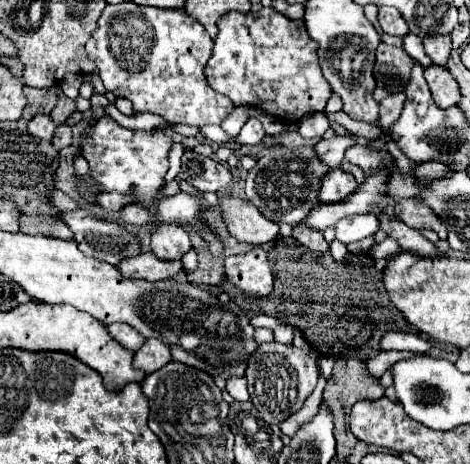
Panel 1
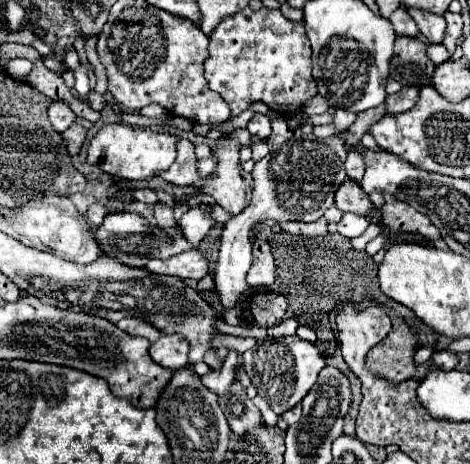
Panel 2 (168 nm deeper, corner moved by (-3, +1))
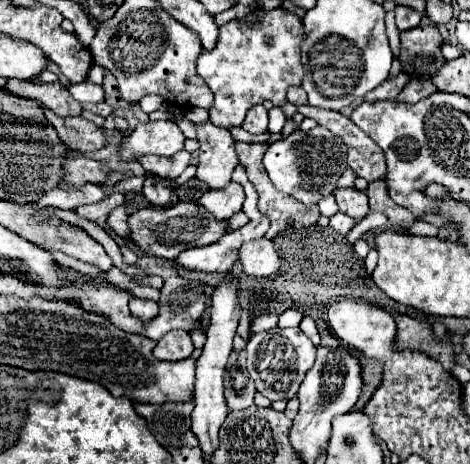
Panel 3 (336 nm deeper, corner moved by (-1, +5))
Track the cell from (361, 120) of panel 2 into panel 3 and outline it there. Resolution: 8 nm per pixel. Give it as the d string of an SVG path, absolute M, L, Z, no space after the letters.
M400 72L400 76L396 78L388 78L384 84L380 84L378 88L374 88L374 92L368 92L364 96L364 102L374 102L374 100L394 100L398 96L398 92L406 86L408 76Z

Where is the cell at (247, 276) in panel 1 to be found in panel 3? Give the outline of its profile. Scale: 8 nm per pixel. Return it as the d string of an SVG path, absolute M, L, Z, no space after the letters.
M264 236L260 240L252 240L242 244L240 256L244 262L244 272L248 276L264 278L274 274L280 268L280 258L274 244Z

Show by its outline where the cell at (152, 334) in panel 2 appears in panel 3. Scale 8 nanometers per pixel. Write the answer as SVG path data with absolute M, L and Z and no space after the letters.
M130 298L130 314L140 320L154 320L154 316L158 314L158 304L152 300L142 300L142 298Z

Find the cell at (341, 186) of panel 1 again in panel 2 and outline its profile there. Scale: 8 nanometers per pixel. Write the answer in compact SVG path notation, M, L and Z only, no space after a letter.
M346 180L336 192L336 208L342 212L354 212L366 216L372 210L372 202L368 194L354 180Z

